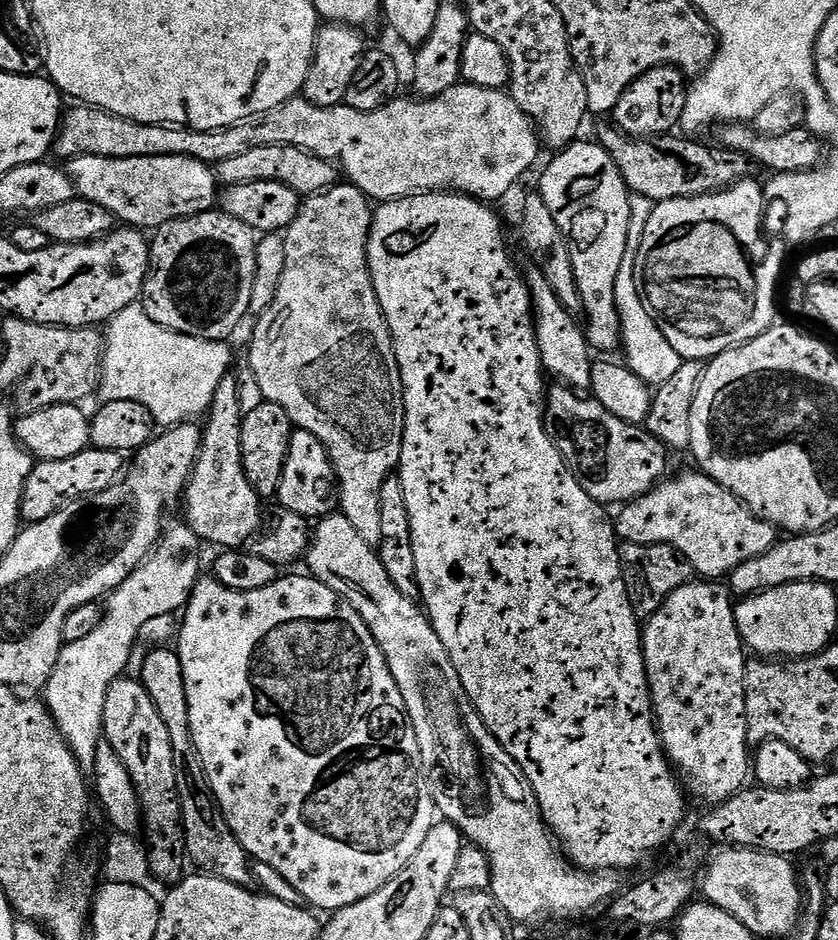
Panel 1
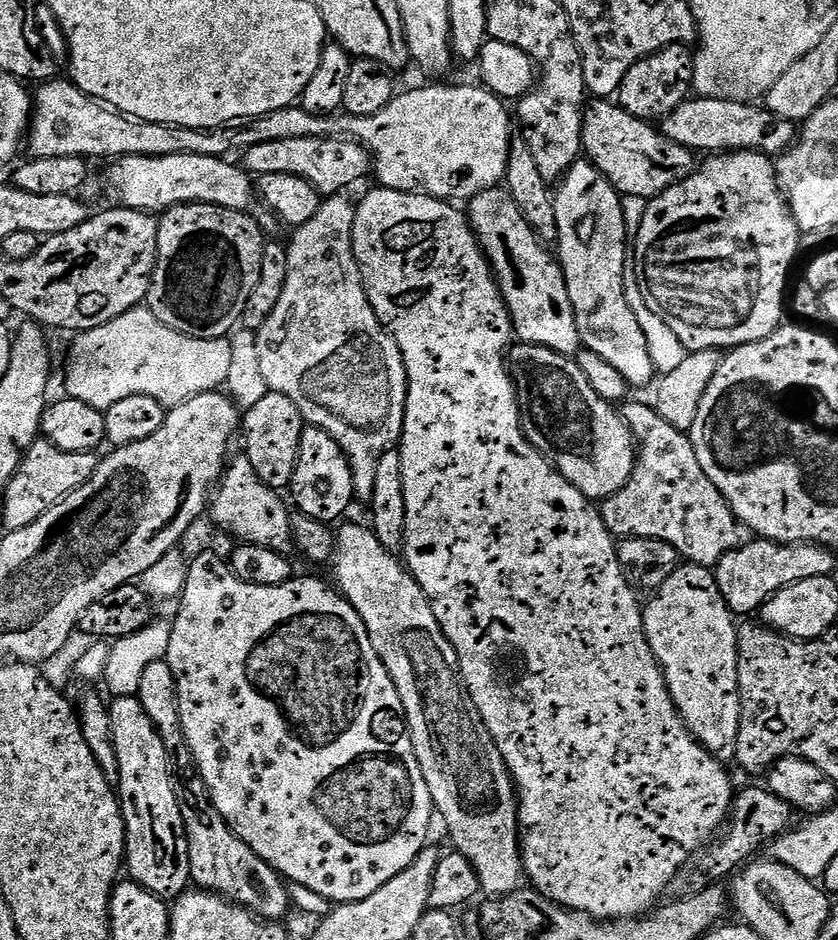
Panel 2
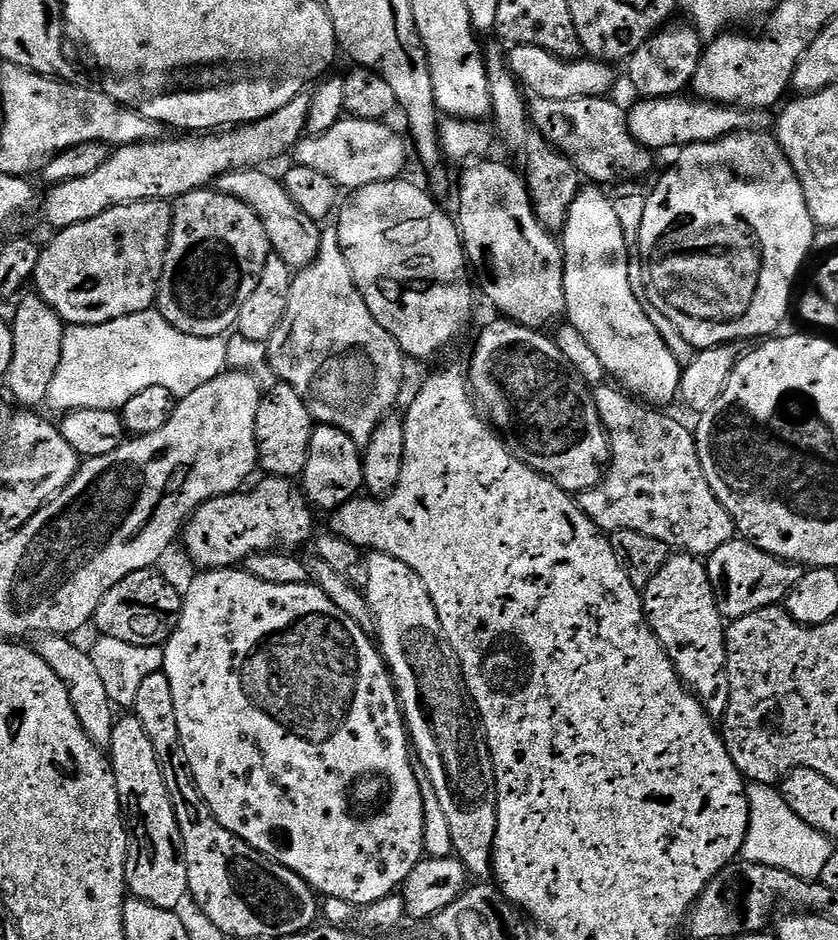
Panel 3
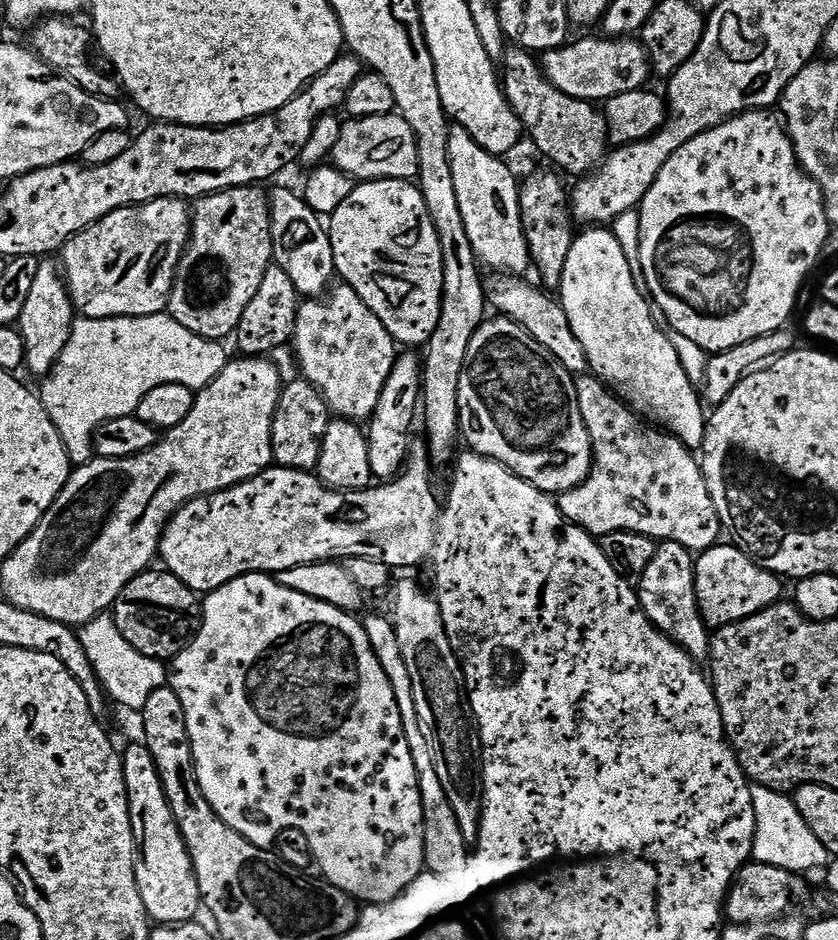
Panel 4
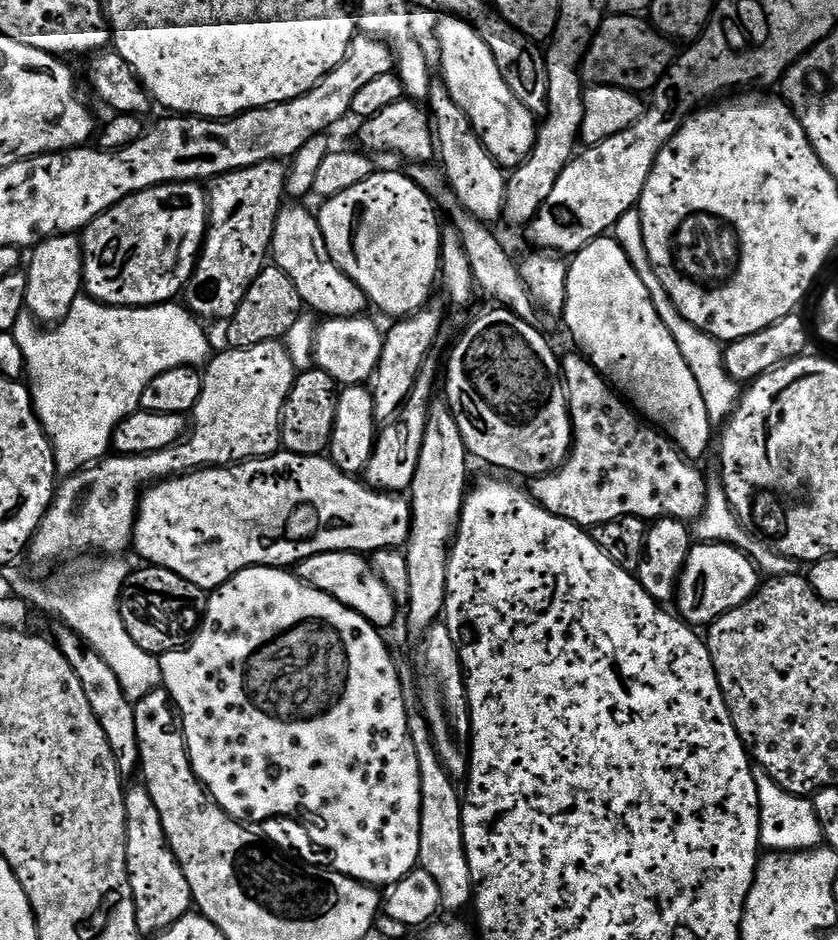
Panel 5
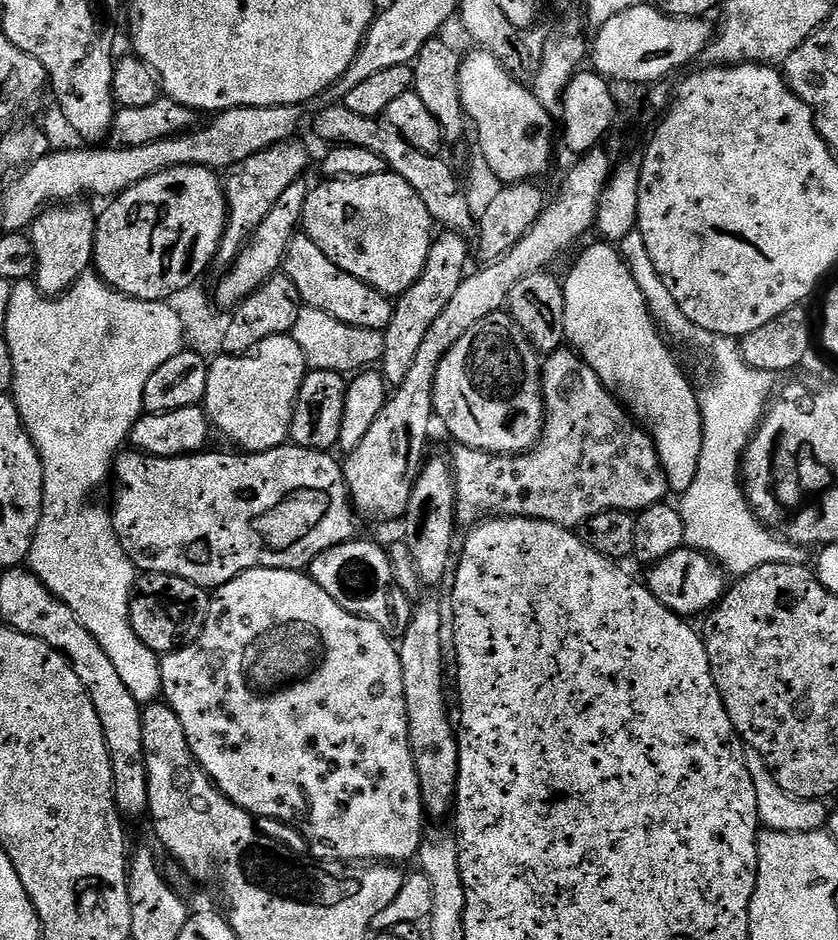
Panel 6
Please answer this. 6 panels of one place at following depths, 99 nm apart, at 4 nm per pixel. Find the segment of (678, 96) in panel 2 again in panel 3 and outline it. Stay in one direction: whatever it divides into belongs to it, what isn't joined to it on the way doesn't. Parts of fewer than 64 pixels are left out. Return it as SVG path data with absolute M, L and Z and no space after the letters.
M672 22L661 28L649 40L642 42L642 46L638 46L638 50L634 50L634 54L628 57L628 80L637 92L637 97L649 100L679 96L691 85L706 44L691 23L676 23Z

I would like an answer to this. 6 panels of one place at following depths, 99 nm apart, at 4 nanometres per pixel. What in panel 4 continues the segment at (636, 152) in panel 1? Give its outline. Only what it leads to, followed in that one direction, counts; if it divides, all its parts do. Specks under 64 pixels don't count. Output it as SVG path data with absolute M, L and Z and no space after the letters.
M505 47L504 59L498 64L498 74L504 97L520 119L527 139L529 136L533 146L546 159L553 160L561 173L569 172L572 178L583 178L604 159L610 148L608 130L603 111L593 101L562 94L562 90L558 90L545 76L541 61L524 48Z

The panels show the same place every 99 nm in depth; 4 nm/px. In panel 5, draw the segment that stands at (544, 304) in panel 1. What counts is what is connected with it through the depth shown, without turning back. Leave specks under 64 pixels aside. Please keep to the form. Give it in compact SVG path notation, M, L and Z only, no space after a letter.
M433 82L426 101L430 111L430 123L434 133L434 144L438 149L438 160L442 171L448 177L448 184L458 202L474 218L485 222L499 221L504 211L505 169L496 163L496 159L486 150L486 146L472 129L470 118L450 98L443 82Z

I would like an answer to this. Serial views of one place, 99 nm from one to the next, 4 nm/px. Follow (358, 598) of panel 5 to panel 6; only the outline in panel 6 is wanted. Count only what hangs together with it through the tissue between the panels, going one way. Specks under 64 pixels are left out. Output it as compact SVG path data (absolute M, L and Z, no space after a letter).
M360 539L347 540L345 544L318 554L310 565L311 578L350 614L374 622L383 632L403 634L412 617L413 601L408 601L411 600L409 593L404 592L396 580L387 551Z

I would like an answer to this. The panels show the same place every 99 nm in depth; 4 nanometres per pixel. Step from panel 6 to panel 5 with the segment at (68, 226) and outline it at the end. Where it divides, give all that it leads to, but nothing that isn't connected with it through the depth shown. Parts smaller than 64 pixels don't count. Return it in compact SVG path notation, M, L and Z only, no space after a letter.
M57 234L31 249L32 261L26 264L26 308L33 320L44 326L64 321L73 302L82 295L84 286L84 249L76 234Z

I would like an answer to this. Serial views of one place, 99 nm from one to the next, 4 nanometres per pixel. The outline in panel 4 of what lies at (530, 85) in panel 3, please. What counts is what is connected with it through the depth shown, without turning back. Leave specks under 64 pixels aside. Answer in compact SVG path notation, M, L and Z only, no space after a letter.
M599 39L569 42L563 48L543 53L542 67L549 82L570 98L593 102L607 102L611 96L644 88L650 77L650 61L639 39Z

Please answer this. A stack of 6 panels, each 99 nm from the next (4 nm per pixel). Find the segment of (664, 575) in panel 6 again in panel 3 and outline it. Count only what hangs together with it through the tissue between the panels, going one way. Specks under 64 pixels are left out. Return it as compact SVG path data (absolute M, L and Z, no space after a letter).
M733 538L726 542L726 546L718 546L718 550L707 557L706 567L718 610L728 622L746 614L754 614L754 610L780 604L802 575L801 565L789 564L786 560L779 560L777 556L766 554L743 538Z

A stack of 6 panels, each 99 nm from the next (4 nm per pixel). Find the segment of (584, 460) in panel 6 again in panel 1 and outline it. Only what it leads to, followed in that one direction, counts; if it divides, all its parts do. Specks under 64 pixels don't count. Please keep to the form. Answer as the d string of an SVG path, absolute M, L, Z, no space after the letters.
M699 470L669 475L637 500L630 500L614 516L616 535L626 544L669 544L690 562L697 577L713 582L731 577L742 562L766 554L776 545L778 530L760 520L730 490Z

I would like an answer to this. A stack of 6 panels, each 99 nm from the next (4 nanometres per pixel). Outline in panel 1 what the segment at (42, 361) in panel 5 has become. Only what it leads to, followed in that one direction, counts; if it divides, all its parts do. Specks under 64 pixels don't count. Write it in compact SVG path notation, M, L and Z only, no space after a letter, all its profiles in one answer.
M139 303L131 304L109 320L106 331L102 336L104 355L100 362L99 399L142 402L157 425L187 424L203 417L214 398L218 382L229 375L231 343L194 338L158 326Z

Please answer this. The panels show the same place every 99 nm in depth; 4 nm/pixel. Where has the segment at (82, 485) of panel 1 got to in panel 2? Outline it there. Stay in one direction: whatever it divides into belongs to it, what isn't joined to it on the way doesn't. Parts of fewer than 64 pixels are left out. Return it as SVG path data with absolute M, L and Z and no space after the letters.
M36 439L32 447L24 453L20 468L2 494L5 529L8 532L17 532L42 518L42 514L46 514L46 510L54 507L59 500L66 499L70 493L78 490L78 486L90 482L97 463L96 452L67 452L58 450L58 446L48 440Z

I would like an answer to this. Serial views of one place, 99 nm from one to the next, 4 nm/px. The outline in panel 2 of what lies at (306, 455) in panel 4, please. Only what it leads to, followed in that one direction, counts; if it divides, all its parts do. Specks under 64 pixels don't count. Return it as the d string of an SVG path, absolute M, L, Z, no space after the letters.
M267 391L264 398L243 413L242 454L248 459L250 466L254 466L254 474L258 474L258 478L262 478L266 486L277 490L291 489L294 466L298 466L298 450L302 446L305 427L306 421L302 418L298 406L294 406L294 402L286 398L286 394Z

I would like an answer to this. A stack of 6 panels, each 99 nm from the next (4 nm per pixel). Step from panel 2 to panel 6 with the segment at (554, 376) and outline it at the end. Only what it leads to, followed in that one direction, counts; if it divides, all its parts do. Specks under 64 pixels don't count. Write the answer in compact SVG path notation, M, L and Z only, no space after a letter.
M504 310L490 314L490 318L482 318L474 326L470 326L470 330L466 330L466 334L462 334L462 338L458 338L458 342L454 342L454 346L446 354L446 358L442 358L442 362L438 366L438 374L434 378L432 407L435 419L439 423L440 420L444 423L445 430L456 439L455 443L457 445L466 448L477 448L483 452L498 452L505 456L518 456L521 452L528 452L536 446L544 432L544 374L542 371L542 356L532 345L530 338L526 338L526 334L522 334L522 326L518 326L518 322L514 322L511 314Z

